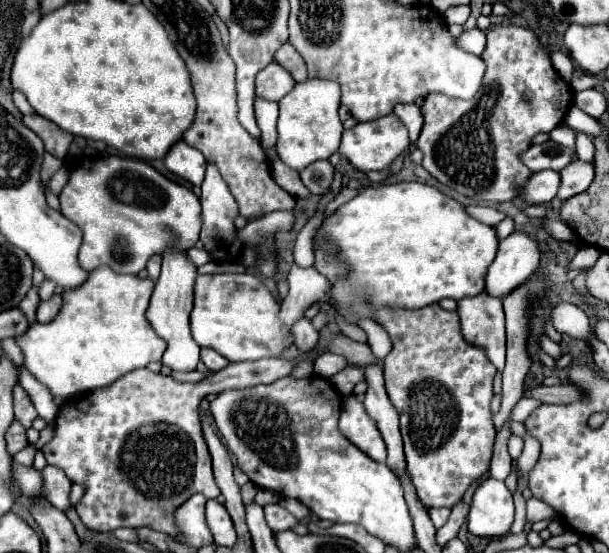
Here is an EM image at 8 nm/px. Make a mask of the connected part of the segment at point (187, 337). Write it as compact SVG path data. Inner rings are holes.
M167 251L163 255L163 269L161 277L155 283L155 291L151 295L151 305L145 313L153 331L165 339L167 351L163 353L161 365L169 367L171 371L195 371L199 365L199 345L193 341L189 331L189 313L193 307L193 283L197 277L197 267L185 259L185 253Z

